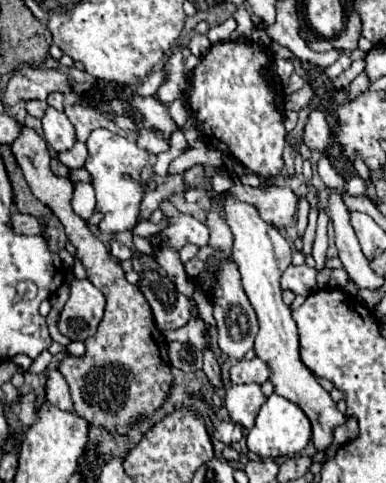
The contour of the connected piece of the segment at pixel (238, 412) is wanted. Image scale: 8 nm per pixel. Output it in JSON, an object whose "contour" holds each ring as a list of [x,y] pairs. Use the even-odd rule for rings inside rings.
{"contour":[[[244,383],[244,385],[232,385],[226,391],[224,407],[228,409],[234,423],[240,423],[246,429],[250,429],[254,425],[258,409],[264,405],[264,401],[266,401],[266,397],[260,391],[260,385]]]}

